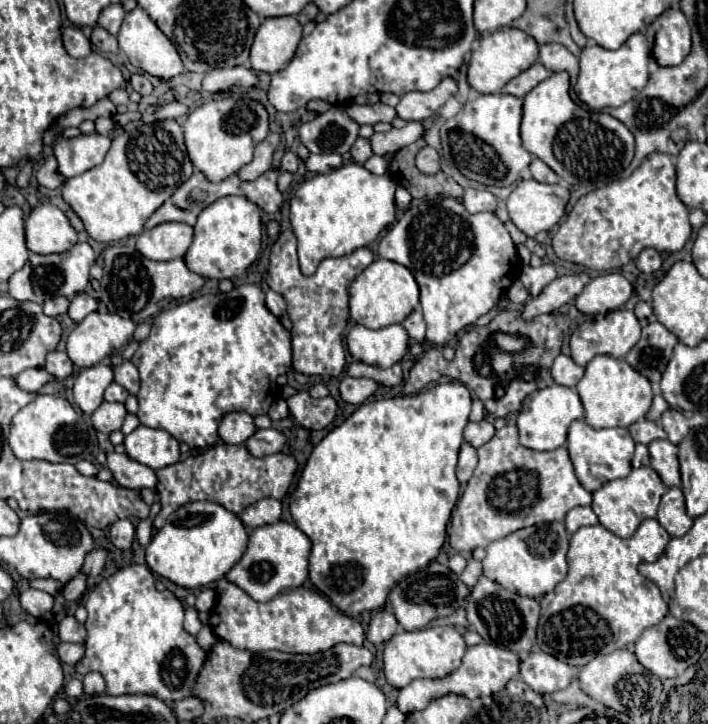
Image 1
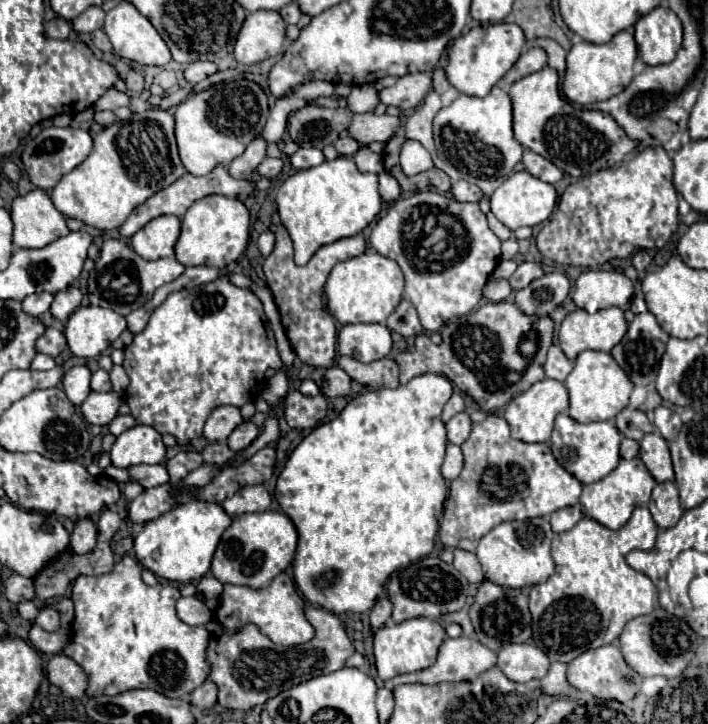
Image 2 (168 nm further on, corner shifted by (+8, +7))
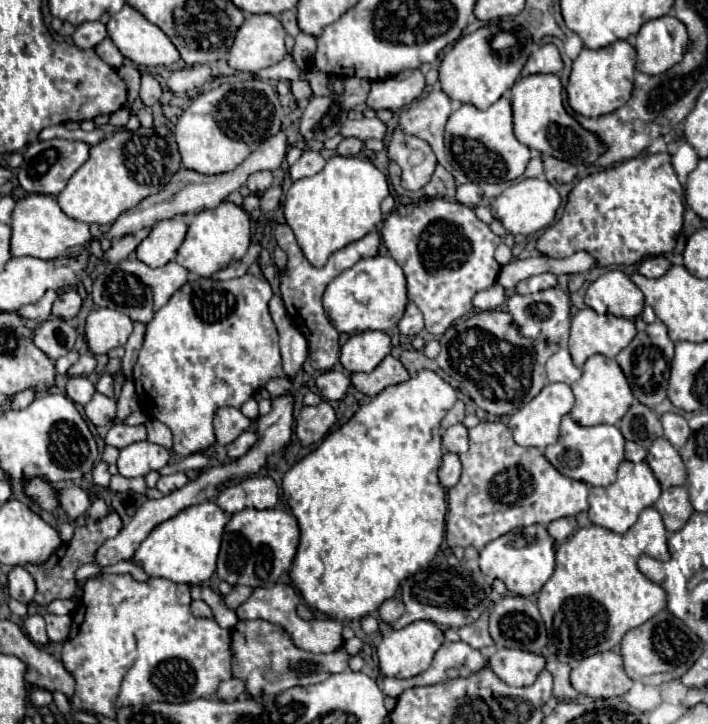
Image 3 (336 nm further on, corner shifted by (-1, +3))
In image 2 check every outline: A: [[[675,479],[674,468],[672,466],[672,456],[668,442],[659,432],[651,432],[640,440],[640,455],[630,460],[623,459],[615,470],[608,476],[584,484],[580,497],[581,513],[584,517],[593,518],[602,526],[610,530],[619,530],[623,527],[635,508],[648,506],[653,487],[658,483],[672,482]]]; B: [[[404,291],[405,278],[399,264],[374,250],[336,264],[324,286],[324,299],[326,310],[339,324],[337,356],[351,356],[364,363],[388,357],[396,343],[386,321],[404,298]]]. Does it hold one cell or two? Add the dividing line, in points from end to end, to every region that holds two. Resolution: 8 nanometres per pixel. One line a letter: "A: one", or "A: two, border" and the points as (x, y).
A: two, border (640, 456), (640, 460), (657, 483)
B: two, border (385, 323), (357, 322), (344, 323), (339, 326)

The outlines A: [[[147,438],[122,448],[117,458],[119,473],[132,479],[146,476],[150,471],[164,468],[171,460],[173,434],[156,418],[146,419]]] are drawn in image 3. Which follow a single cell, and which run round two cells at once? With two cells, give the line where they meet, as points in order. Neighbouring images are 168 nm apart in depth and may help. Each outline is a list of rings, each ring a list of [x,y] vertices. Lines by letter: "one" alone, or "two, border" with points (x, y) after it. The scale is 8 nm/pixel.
A: two, border (146, 440), (158, 443), (170, 451)

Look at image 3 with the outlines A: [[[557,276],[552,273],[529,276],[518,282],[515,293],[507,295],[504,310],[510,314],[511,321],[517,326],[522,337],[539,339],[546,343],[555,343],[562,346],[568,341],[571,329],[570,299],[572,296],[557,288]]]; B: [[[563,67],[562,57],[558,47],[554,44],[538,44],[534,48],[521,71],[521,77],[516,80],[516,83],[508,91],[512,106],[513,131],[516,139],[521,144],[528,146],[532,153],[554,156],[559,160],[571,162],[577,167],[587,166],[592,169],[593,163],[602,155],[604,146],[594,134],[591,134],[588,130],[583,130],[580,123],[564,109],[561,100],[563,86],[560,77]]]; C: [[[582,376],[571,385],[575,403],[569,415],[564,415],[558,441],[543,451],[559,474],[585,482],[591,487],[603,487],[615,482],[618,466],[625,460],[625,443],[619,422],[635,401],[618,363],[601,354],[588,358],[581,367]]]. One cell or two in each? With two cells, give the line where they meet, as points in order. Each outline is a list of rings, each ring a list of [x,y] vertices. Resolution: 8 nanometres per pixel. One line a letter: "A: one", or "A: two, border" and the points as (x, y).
A: two, border (555, 287), (533, 293), (515, 293)
B: two, border (521, 76), (539, 72), (555, 73), (559, 76)
C: two, border (569, 414), (579, 425), (591, 426), (599, 423), (618, 425)

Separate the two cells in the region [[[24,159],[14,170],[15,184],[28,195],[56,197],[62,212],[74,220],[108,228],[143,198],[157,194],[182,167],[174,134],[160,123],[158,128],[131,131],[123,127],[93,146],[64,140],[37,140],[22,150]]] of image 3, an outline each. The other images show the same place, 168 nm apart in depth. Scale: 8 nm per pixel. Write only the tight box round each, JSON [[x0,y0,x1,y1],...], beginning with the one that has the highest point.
[[56,123,182,228],[14,138,90,197]]

